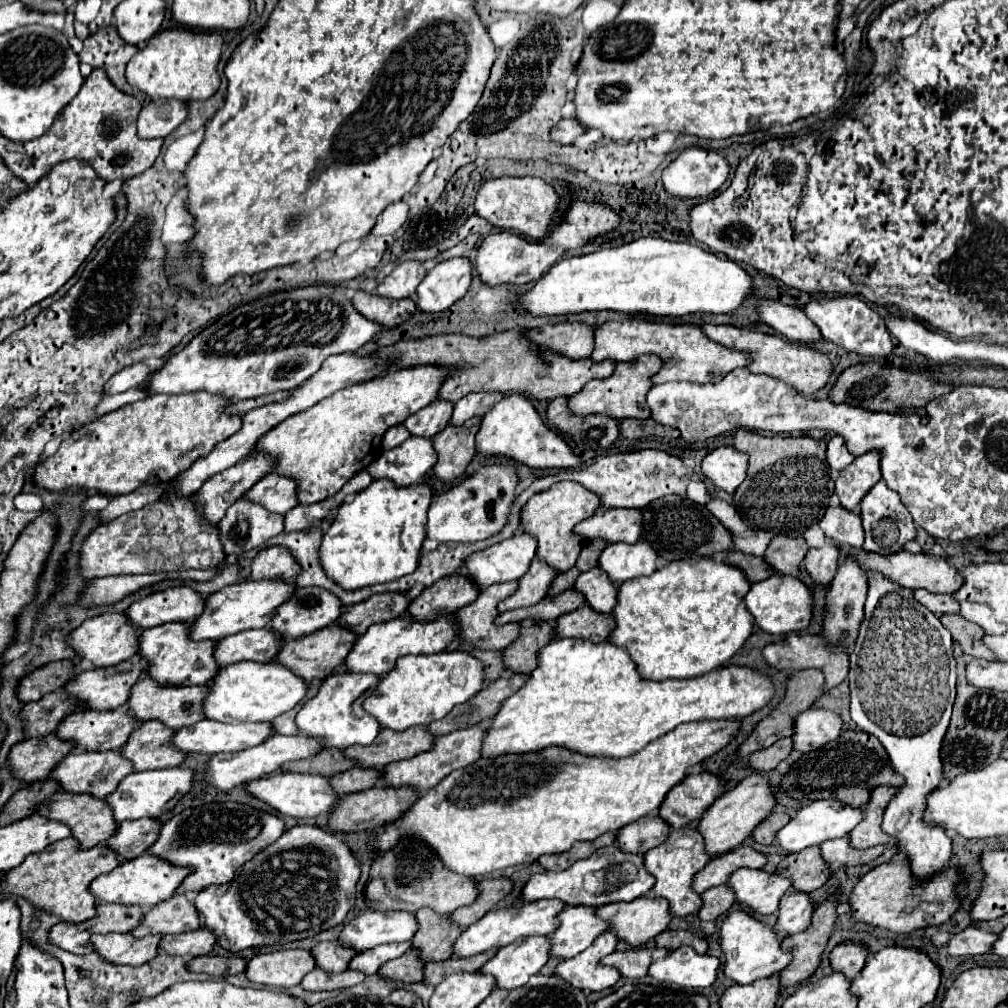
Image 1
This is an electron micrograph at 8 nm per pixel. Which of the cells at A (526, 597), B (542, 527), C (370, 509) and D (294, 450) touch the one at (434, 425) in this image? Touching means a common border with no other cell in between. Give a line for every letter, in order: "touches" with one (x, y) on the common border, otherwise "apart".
A: apart
B: apart
C: apart
D: touches (417, 410)

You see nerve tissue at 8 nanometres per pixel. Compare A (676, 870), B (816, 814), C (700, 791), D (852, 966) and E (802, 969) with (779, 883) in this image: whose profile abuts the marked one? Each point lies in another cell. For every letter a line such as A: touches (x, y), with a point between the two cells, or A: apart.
A: apart
B: apart
C: apart
D: apart
E: apart

